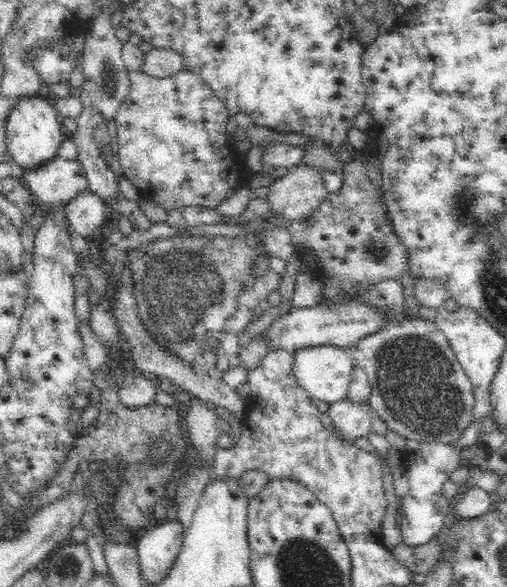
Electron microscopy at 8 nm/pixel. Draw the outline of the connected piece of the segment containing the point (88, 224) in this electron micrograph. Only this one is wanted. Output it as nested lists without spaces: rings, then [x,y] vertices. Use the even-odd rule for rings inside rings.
[[[86,192],[72,200],[64,208],[67,225],[78,236],[89,237],[110,222],[110,212],[104,200],[100,200],[92,192]]]

